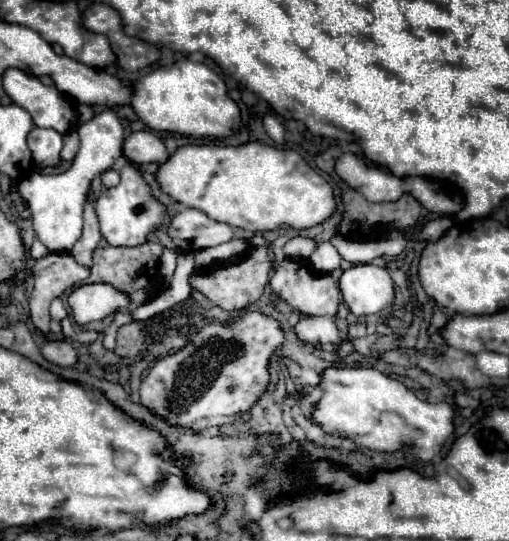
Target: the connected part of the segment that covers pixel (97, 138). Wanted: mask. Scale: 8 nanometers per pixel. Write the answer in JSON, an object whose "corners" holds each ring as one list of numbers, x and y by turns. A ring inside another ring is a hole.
{"corners":[[102,110,94,114,92,120,78,128,80,150,72,166,62,174,32,174,18,184,18,192,28,202,36,236,50,252,70,252,74,242,82,234,82,212,86,202,86,192,96,174,112,168,112,164,122,156,124,126,114,114,114,110]]}

